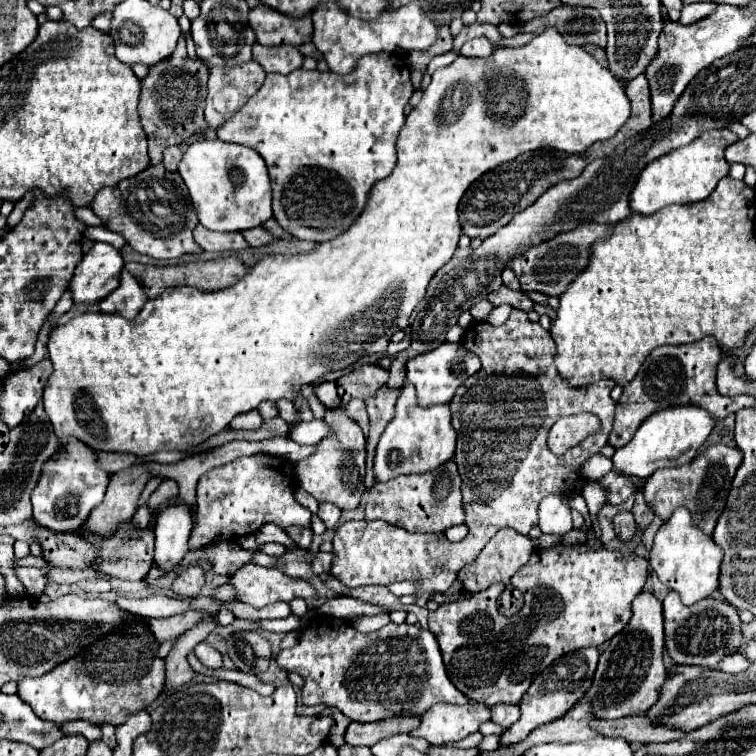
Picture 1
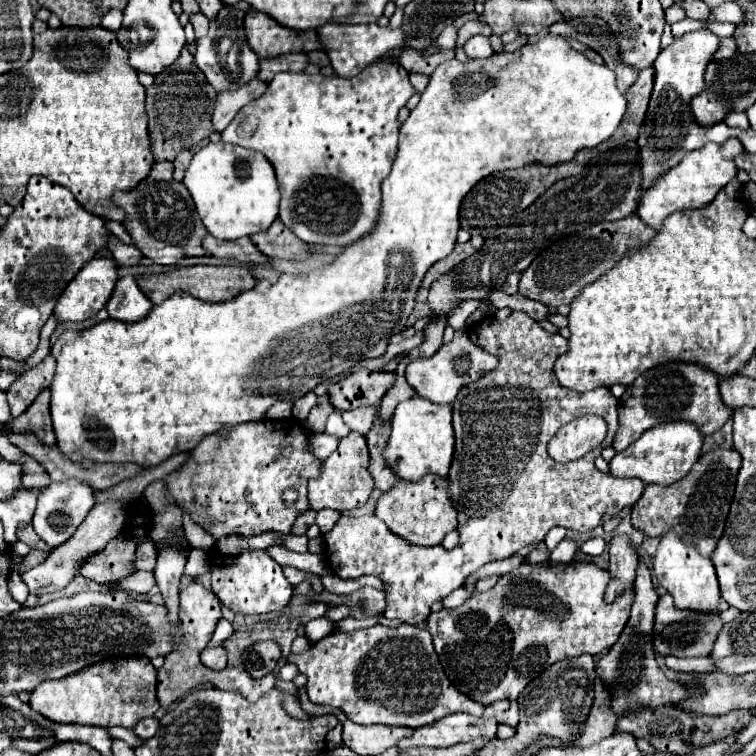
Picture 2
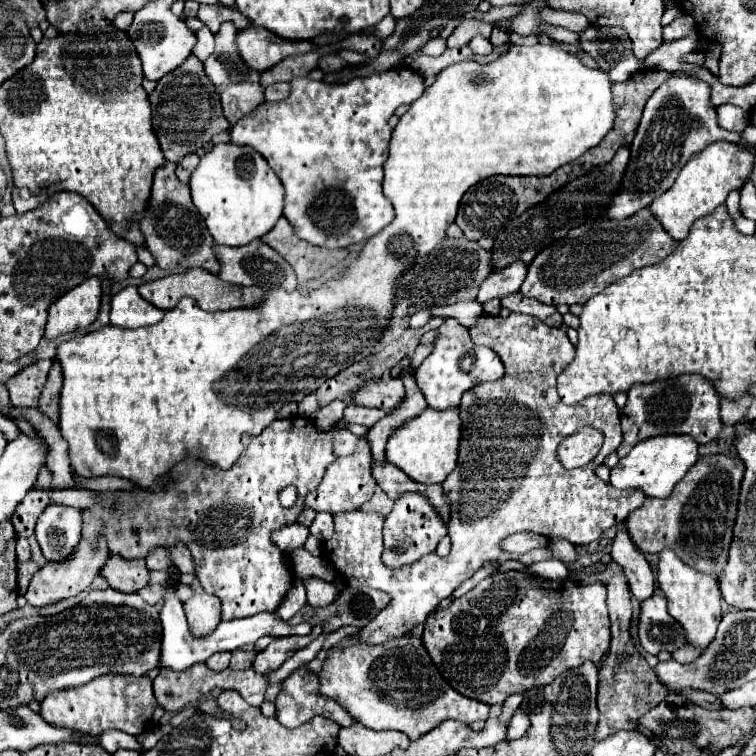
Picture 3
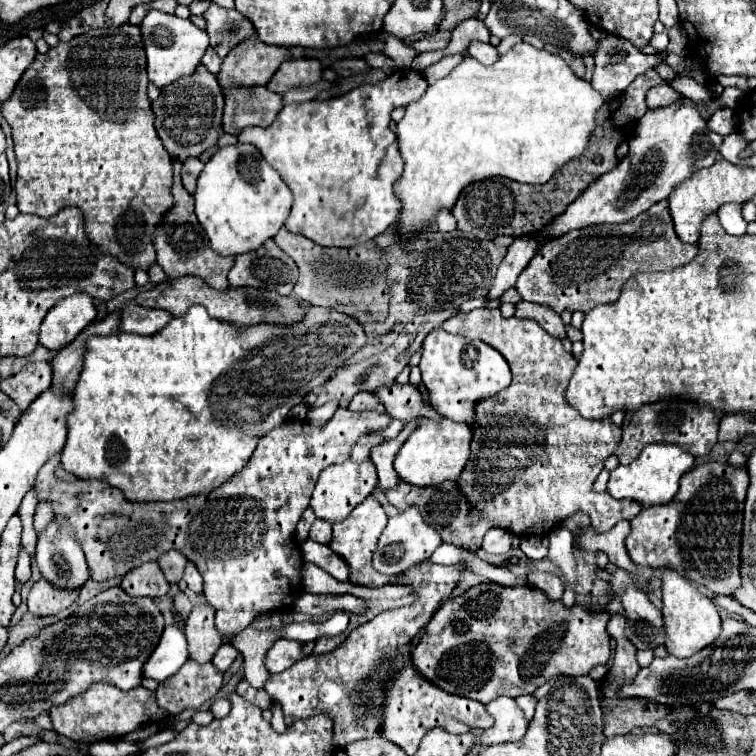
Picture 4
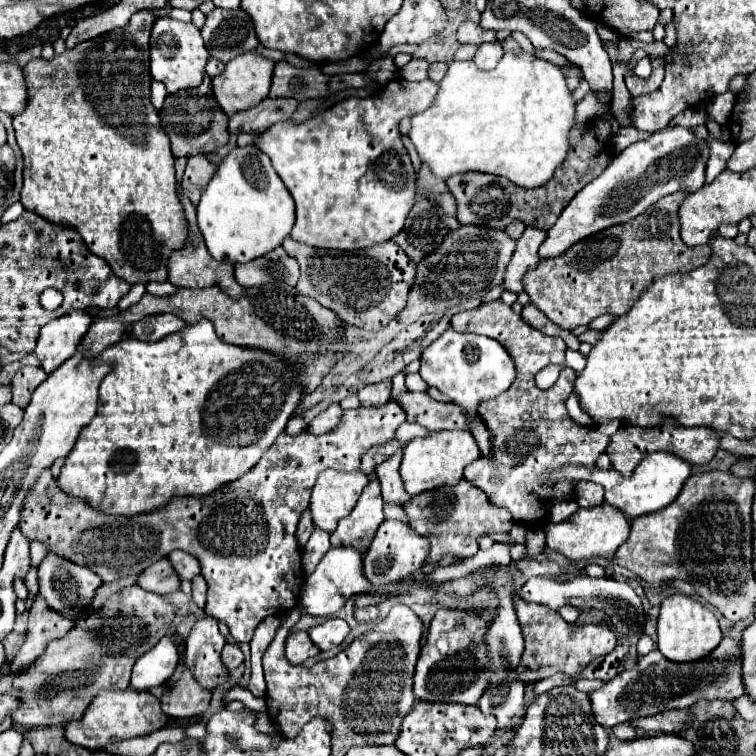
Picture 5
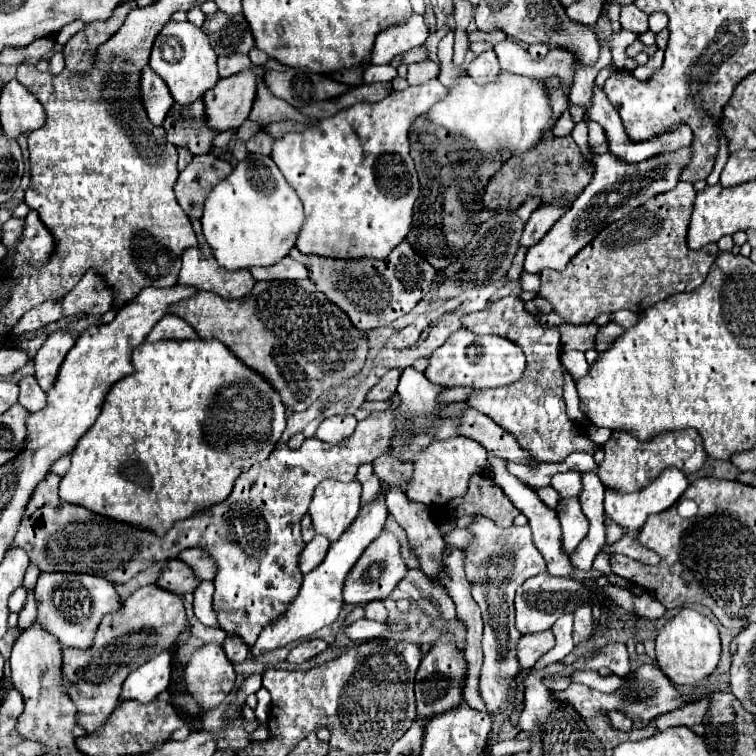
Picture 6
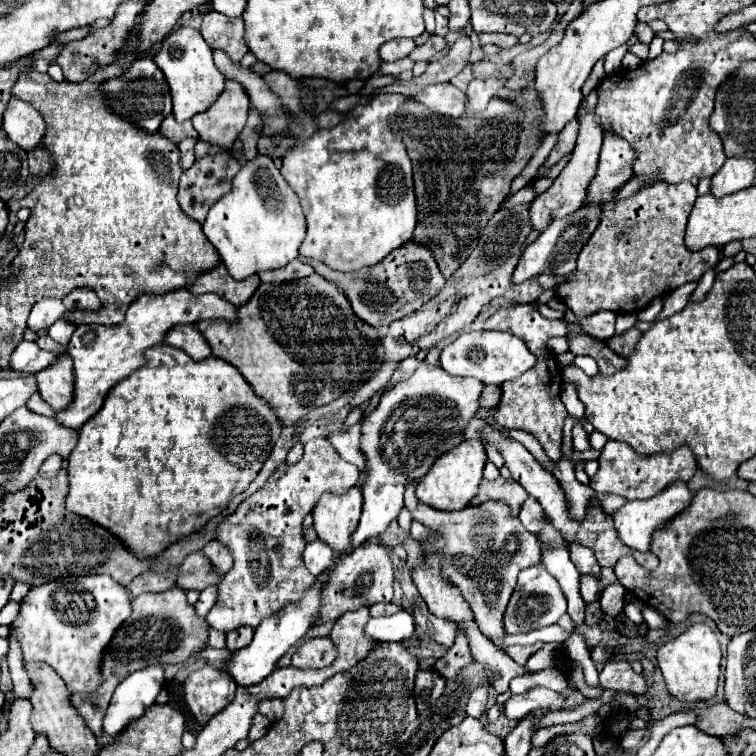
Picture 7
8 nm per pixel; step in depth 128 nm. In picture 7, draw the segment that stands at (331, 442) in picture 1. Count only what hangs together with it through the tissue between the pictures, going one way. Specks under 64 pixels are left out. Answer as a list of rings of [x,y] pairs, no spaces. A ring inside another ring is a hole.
[[[358,486],[350,488],[346,494],[336,496],[336,494],[324,494],[320,498],[320,502],[316,504],[316,508],[312,510],[314,516],[314,530],[318,534],[318,538],[322,542],[326,542],[336,554],[342,554],[344,550],[350,548],[352,544],[352,534],[358,528],[358,520],[360,520],[360,512],[362,512],[362,492]]]

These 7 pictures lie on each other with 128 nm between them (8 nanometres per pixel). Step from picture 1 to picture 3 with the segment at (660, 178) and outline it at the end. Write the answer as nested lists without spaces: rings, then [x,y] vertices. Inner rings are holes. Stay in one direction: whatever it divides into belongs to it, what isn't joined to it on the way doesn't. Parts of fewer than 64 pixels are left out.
[[[730,142],[710,144],[704,152],[694,156],[680,170],[674,186],[668,192],[664,192],[664,196],[658,196],[650,204],[650,210],[674,240],[684,240],[694,220],[714,212],[714,208],[726,202],[726,196],[732,190],[740,190],[748,182],[752,168],[754,168],[754,154],[750,150],[740,150],[736,144]]]

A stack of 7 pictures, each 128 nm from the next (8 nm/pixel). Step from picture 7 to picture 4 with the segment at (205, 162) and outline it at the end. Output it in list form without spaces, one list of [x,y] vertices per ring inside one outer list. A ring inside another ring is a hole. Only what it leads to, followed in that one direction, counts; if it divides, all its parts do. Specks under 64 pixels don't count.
[[[188,158],[188,160],[184,162],[182,182],[184,182],[184,188],[186,188],[190,194],[194,194],[194,190],[196,190],[196,180],[198,180],[202,168],[204,168],[204,164],[202,164],[198,158]]]

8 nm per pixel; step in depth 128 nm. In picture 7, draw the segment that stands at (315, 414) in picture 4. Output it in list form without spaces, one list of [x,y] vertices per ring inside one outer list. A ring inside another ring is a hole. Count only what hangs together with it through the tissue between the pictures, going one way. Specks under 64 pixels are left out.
[[[358,424],[352,426],[350,430],[332,434],[328,440],[346,462],[356,464],[360,472],[364,472],[364,456],[360,456],[360,426]]]

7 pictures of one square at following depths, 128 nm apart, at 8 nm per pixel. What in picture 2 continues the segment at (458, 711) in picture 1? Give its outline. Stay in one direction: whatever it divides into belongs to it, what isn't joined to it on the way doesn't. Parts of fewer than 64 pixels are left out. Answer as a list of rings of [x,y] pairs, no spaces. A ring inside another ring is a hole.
[[[454,714],[438,720],[436,724],[416,728],[410,738],[398,742],[400,752],[410,748],[448,748],[460,742],[472,742],[476,738],[492,740],[496,736],[498,724],[496,720],[476,718],[468,714]]]

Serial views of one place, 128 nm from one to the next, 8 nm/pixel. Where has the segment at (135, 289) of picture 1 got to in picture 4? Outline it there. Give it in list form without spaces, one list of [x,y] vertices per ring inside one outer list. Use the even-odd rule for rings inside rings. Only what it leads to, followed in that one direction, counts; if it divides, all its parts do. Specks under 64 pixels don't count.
[[[130,300],[122,308],[120,330],[130,332],[130,334],[140,334],[140,336],[154,336],[170,320],[172,320],[170,312],[152,310],[152,308],[140,308],[140,306],[136,306],[134,300]]]

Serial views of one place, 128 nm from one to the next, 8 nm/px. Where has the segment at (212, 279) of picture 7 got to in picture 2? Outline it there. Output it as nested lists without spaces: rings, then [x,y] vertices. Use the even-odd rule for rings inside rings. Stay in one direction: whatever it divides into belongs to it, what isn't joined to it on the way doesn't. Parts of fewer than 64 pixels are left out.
[[[156,162],[152,172],[138,188],[130,192],[116,192],[114,202],[126,210],[126,228],[136,242],[138,250],[162,266],[178,264],[186,256],[206,256],[202,248],[202,240],[206,238],[208,230],[204,228],[202,220],[198,218],[194,200],[188,188],[172,178],[174,166],[172,162]]]

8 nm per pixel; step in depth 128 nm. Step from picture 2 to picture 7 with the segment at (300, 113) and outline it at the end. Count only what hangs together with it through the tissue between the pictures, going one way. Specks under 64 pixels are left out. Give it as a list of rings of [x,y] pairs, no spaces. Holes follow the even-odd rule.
[[[432,84],[426,86],[418,96],[406,98],[400,94],[378,94],[366,106],[356,106],[348,113],[348,120],[342,124],[320,130],[312,140],[292,148],[282,162],[282,174],[292,190],[298,194],[306,222],[308,234],[300,246],[300,256],[314,258],[338,272],[356,272],[366,266],[374,266],[384,260],[392,250],[400,248],[404,242],[412,240],[416,228],[416,200],[412,184],[412,162],[408,160],[404,142],[390,132],[390,116],[394,116],[406,100],[416,100],[428,106],[432,112],[460,118],[464,114],[464,92],[452,84]]]

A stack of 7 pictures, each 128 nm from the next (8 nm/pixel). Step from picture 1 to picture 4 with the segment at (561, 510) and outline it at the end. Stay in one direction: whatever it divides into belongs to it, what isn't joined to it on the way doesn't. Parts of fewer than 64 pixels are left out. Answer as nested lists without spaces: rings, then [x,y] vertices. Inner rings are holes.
[[[492,528],[484,536],[484,550],[490,554],[506,554],[510,552],[514,534],[502,528]]]

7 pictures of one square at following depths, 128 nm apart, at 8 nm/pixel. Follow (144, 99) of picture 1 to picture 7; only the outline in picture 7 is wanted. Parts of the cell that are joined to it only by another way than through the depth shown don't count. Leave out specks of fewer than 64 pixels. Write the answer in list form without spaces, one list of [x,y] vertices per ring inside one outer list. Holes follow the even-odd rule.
[[[172,114],[164,118],[164,122],[160,124],[160,130],[158,130],[158,132],[160,132],[164,138],[172,140],[174,144],[182,142],[184,138],[194,138],[194,140],[198,138],[198,132],[194,130],[192,120],[186,120],[186,122],[176,122],[176,120],[172,120]]]

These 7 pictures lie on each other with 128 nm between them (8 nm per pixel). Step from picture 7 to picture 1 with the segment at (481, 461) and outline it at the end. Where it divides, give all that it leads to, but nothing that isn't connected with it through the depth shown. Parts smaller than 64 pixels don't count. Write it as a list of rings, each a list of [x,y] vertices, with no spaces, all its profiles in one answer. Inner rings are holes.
[[[408,382],[400,390],[394,420],[386,426],[384,434],[380,436],[374,460],[374,474],[378,482],[386,482],[400,474],[432,472],[454,456],[454,448],[456,448],[456,432],[450,424],[448,404],[434,404],[426,408],[420,406],[416,402],[416,390]]]

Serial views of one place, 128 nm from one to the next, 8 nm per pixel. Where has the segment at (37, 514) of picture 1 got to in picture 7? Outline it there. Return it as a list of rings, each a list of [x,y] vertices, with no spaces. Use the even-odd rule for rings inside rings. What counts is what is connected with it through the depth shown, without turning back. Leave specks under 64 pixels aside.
[[[108,574],[98,576],[76,576],[76,580],[56,580],[48,582],[40,588],[32,588],[28,596],[20,602],[20,614],[12,622],[10,632],[16,636],[24,662],[46,662],[50,668],[56,670],[56,674],[64,680],[70,694],[86,692],[92,694],[98,690],[102,682],[102,654],[106,646],[110,644],[114,632],[120,628],[120,624],[130,616],[130,596],[122,584],[112,580]]]

